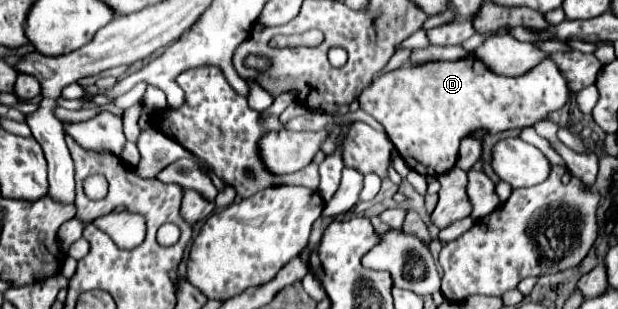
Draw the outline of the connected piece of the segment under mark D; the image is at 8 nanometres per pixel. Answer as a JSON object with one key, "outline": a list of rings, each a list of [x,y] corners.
{"outline":[[[465,58],[455,62],[429,62],[417,68],[399,68],[377,76],[359,96],[361,108],[371,114],[383,128],[387,138],[393,142],[407,166],[425,176],[439,176],[455,166],[459,142],[469,132],[485,128],[489,134],[497,134],[511,128],[533,126],[537,120],[545,118],[549,112],[563,108],[567,102],[567,82],[553,60],[545,60],[531,68],[527,74],[517,78],[497,76],[485,68],[477,58]]]}

